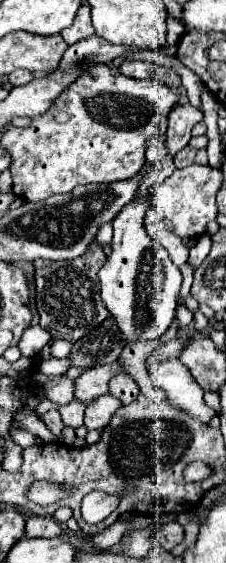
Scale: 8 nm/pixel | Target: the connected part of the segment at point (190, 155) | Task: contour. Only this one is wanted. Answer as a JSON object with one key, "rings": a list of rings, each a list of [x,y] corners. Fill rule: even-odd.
{"rings":[[[183,147],[179,153],[173,155],[173,163],[177,169],[181,167],[187,167],[187,165],[193,165],[193,163],[199,163],[199,165],[205,165],[207,163],[207,151],[205,149],[193,149],[193,147]]]}

